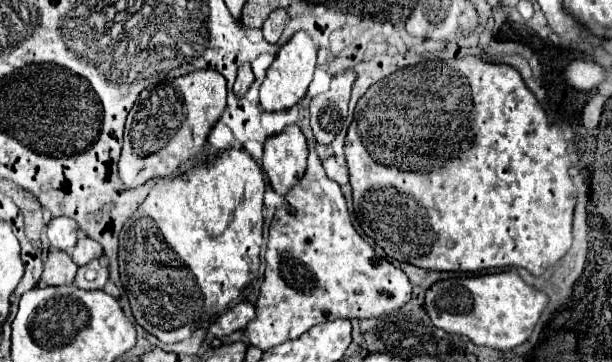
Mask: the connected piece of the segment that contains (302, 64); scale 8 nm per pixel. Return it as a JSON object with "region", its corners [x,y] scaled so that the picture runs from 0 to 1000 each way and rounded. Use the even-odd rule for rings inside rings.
{"region":[[[495,83],[482,88],[475,99],[475,110],[459,127],[459,138],[453,144],[453,160],[436,188],[433,221],[426,232],[426,293],[430,293],[430,304],[459,309],[459,304],[472,304],[475,293],[492,282],[492,271],[498,265],[498,254],[511,221],[515,160],[518,160],[518,127],[511,122],[508,99]]]}

